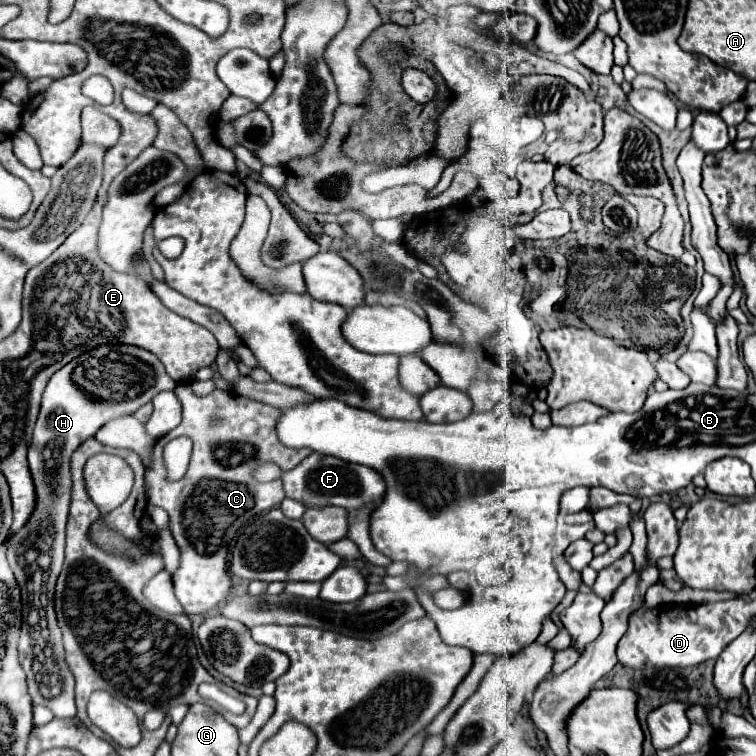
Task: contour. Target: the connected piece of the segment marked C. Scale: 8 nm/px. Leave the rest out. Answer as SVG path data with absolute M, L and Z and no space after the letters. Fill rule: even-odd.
M178 384L174 388L178 400L182 402L182 422L178 428L162 436L154 448L154 464L146 470L146 496L154 506L164 508L170 514L170 532L180 548L180 568L174 572L174 594L178 602L184 608L184 614L206 614L208 610L216 608L220 602L224 602L232 588L232 578L226 572L228 570L228 550L230 542L234 540L236 532L242 524L248 522L248 518L268 512L270 508L278 506L284 500L282 480L272 482L258 482L254 478L254 470L260 464L272 462L282 472L296 468L306 456L312 454L308 448L288 448L280 444L276 436L276 422L280 418L280 410L272 408L268 404L260 404L250 398L240 398L238 394L232 394L228 390L214 390L208 396L196 396L190 388L190 384ZM176 436L188 436L194 442L192 458L188 472L182 480L166 480L166 466L164 466L164 446L176 438Z

